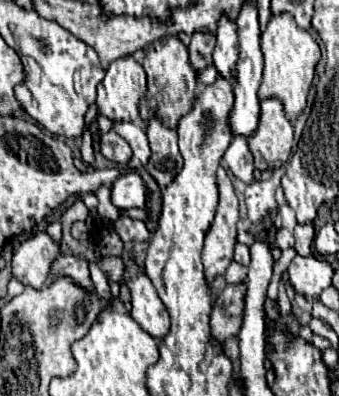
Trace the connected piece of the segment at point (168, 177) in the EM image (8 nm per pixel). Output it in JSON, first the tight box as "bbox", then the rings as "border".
{"bbox":[146,118,182,188],"border":[[[156,118],[146,128],[148,142],[152,148],[152,158],[148,162],[148,172],[158,182],[160,188],[166,188],[176,174],[182,170],[182,154],[178,150],[176,130],[164,128]]]}

